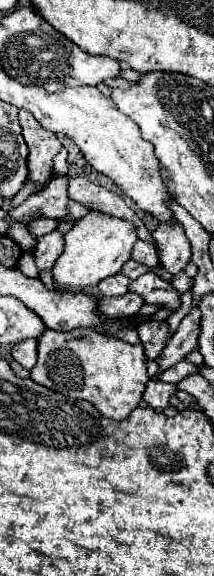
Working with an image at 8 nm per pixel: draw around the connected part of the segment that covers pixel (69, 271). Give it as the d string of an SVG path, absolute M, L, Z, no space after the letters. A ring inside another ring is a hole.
M88 212L82 220L78 220L70 232L64 234L66 248L62 256L56 260L52 268L54 280L66 290L82 290L86 286L94 286L100 280L114 276L122 270L126 260L130 258L130 250L136 236L136 226L128 220L104 214L104 212Z

